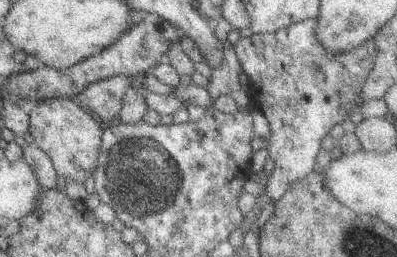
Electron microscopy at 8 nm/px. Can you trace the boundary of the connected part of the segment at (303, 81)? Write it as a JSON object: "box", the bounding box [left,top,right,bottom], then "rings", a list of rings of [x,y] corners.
{"box":[233,18,375,203],"rings":[[[315,18],[306,19],[271,33],[252,33],[251,36],[240,37],[233,45],[241,72],[250,79],[246,94],[256,100],[269,126],[266,148],[274,166],[266,175],[263,197],[270,203],[275,203],[292,183],[317,169],[314,158],[320,150],[320,139],[334,124],[342,123],[350,113],[358,110],[361,104],[359,92],[373,65],[375,44],[370,39],[352,51],[332,54],[317,43],[314,38],[315,26]]]}

